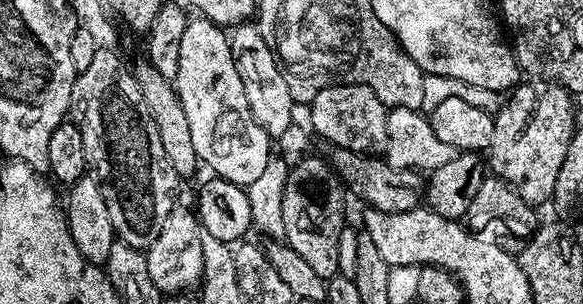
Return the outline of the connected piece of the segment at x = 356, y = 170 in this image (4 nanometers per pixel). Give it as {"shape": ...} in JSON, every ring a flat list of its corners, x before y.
{"shape":[[334,147,330,151,329,163,339,181,348,191,351,190,372,210,380,210,386,214,404,214,416,209,425,194,425,178,420,171,393,168,382,157,374,158,371,152,360,152,349,148]]}

